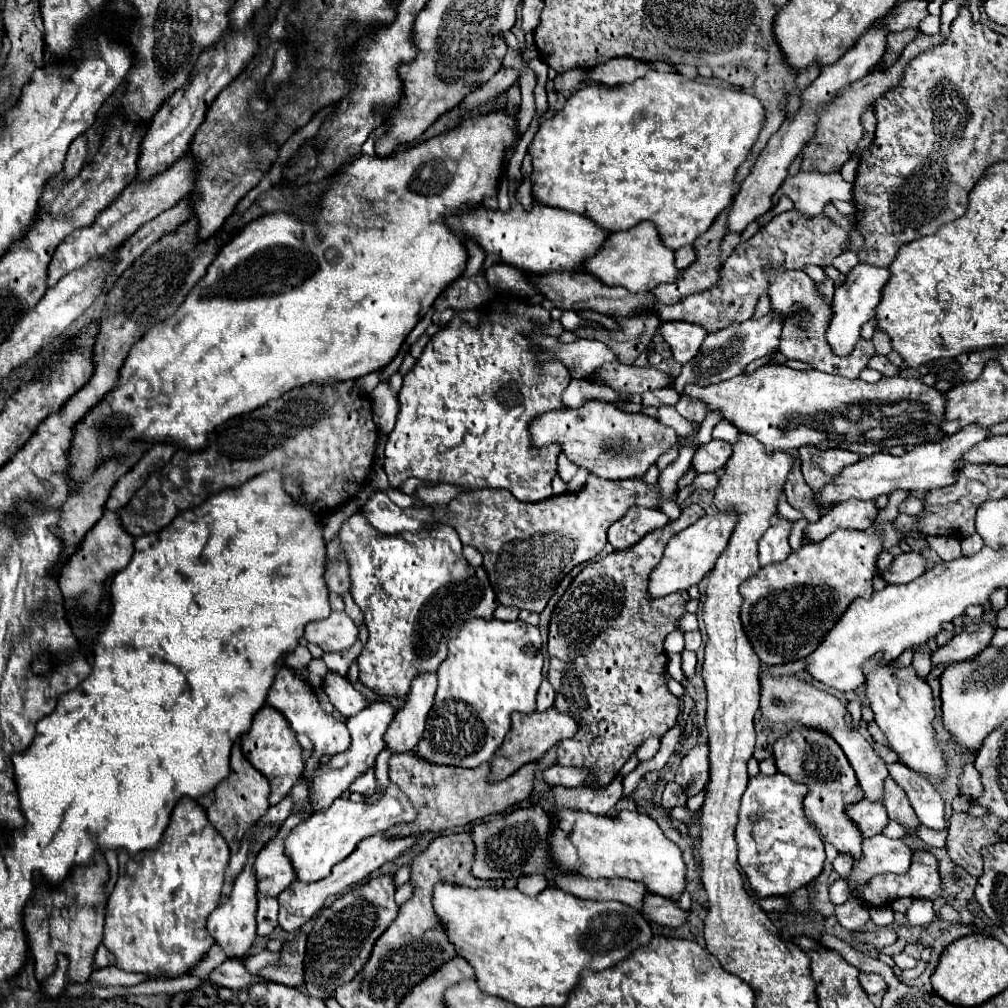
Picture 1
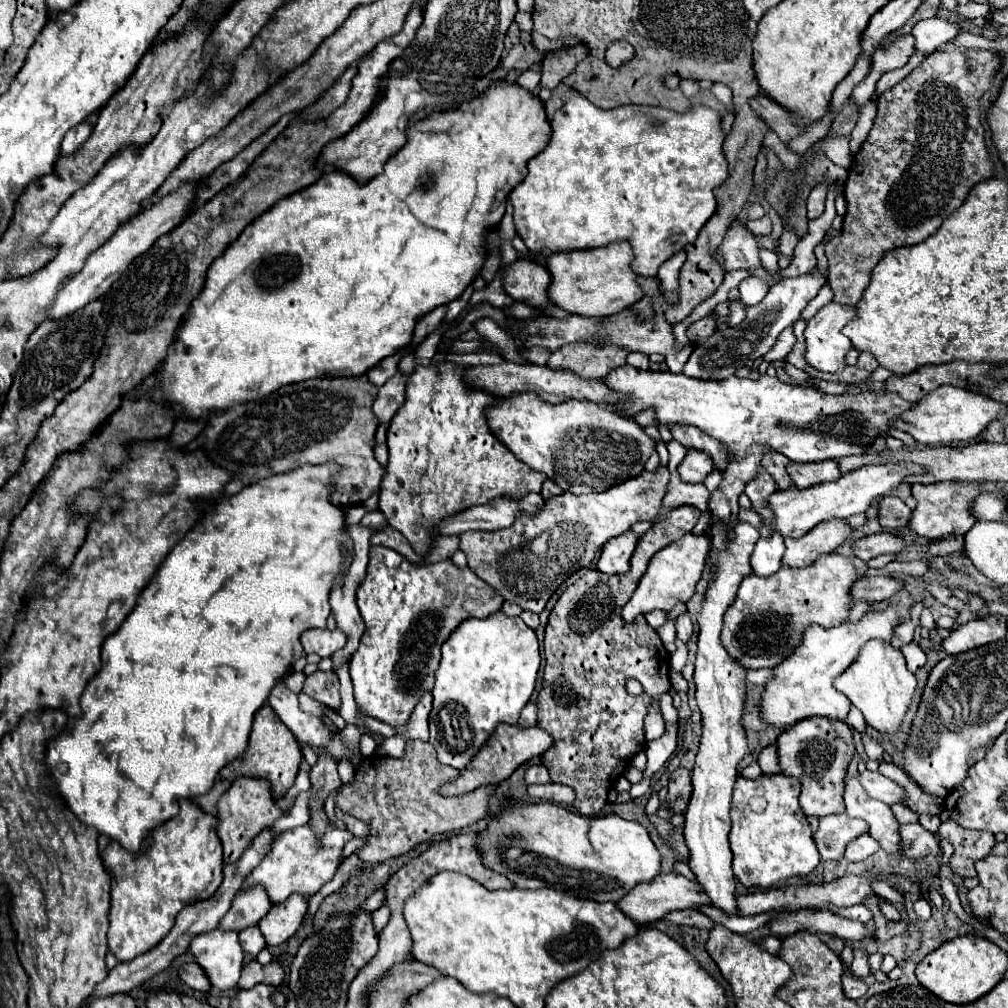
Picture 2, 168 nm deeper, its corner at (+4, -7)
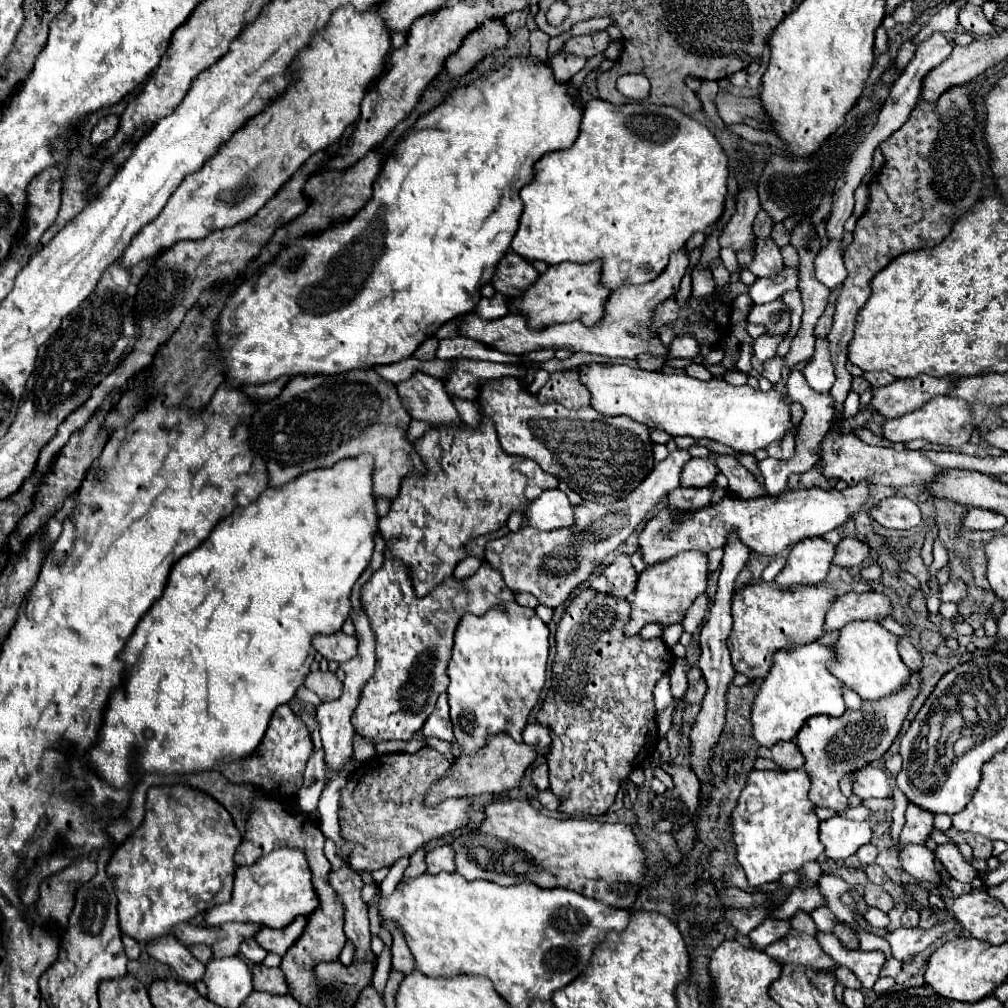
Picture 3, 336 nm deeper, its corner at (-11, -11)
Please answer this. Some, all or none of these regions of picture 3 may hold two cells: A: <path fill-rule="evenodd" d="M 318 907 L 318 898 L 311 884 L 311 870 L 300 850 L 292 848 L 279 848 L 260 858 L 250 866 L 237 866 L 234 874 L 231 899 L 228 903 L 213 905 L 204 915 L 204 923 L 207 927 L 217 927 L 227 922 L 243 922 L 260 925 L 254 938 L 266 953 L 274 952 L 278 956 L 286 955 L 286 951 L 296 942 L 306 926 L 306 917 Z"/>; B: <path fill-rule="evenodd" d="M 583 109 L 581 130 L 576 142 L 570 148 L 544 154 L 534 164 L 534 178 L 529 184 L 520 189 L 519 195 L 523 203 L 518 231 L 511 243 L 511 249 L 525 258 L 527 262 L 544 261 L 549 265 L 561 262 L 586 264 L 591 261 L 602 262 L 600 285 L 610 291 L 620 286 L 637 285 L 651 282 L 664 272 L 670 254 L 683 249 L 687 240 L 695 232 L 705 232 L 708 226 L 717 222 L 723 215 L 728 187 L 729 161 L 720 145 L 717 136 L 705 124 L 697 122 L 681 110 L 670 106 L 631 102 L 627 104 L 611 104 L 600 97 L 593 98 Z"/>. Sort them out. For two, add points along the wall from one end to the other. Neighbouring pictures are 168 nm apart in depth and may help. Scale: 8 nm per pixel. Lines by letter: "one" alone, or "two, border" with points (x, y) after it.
A: two, border (305, 917), (299, 915), (284, 927), (261, 927)
B: one

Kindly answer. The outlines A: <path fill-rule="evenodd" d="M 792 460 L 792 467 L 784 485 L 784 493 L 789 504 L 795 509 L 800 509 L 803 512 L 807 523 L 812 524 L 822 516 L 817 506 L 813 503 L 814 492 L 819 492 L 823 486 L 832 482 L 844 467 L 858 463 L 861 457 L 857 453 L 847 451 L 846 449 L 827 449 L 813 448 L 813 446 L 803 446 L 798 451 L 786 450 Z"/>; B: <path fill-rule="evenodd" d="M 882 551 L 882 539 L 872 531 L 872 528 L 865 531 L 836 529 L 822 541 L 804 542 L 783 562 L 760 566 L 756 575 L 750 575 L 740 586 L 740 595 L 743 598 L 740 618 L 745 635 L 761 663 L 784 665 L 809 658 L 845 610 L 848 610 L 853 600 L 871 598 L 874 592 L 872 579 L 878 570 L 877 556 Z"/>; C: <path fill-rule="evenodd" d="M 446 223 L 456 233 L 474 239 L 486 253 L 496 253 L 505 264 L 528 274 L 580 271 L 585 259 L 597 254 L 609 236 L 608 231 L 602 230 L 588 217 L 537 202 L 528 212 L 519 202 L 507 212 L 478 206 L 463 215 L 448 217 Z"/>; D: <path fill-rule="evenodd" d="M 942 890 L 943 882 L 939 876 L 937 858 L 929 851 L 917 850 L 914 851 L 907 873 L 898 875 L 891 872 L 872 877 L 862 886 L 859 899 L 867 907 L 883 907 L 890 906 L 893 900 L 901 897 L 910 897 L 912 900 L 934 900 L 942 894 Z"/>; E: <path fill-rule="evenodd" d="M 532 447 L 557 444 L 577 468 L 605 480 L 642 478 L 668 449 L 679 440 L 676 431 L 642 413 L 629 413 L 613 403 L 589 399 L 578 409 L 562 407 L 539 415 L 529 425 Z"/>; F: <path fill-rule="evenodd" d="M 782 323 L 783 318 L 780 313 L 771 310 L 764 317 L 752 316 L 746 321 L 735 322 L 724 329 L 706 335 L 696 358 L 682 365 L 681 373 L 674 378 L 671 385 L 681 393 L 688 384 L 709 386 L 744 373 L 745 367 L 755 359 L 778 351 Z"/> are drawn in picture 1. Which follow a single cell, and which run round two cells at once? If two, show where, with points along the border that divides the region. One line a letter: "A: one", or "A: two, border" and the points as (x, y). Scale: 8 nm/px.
A: two, border (797, 451), (802, 476), (813, 492)
B: one
C: one
D: one
E: one
F: one

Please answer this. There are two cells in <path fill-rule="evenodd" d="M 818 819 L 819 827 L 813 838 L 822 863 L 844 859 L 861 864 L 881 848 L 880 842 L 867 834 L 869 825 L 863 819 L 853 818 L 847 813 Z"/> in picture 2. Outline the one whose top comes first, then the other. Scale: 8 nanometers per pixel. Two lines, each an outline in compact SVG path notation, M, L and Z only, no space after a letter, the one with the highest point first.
M847 813L825 815L819 819L819 827L814 833L814 841L819 851L820 861L841 861L851 841L866 835L869 825L865 820L853 818Z
M868 834L862 835L847 845L844 860L849 863L861 864L861 861L867 860L869 856L875 854L880 848L880 842L877 842L876 838Z

